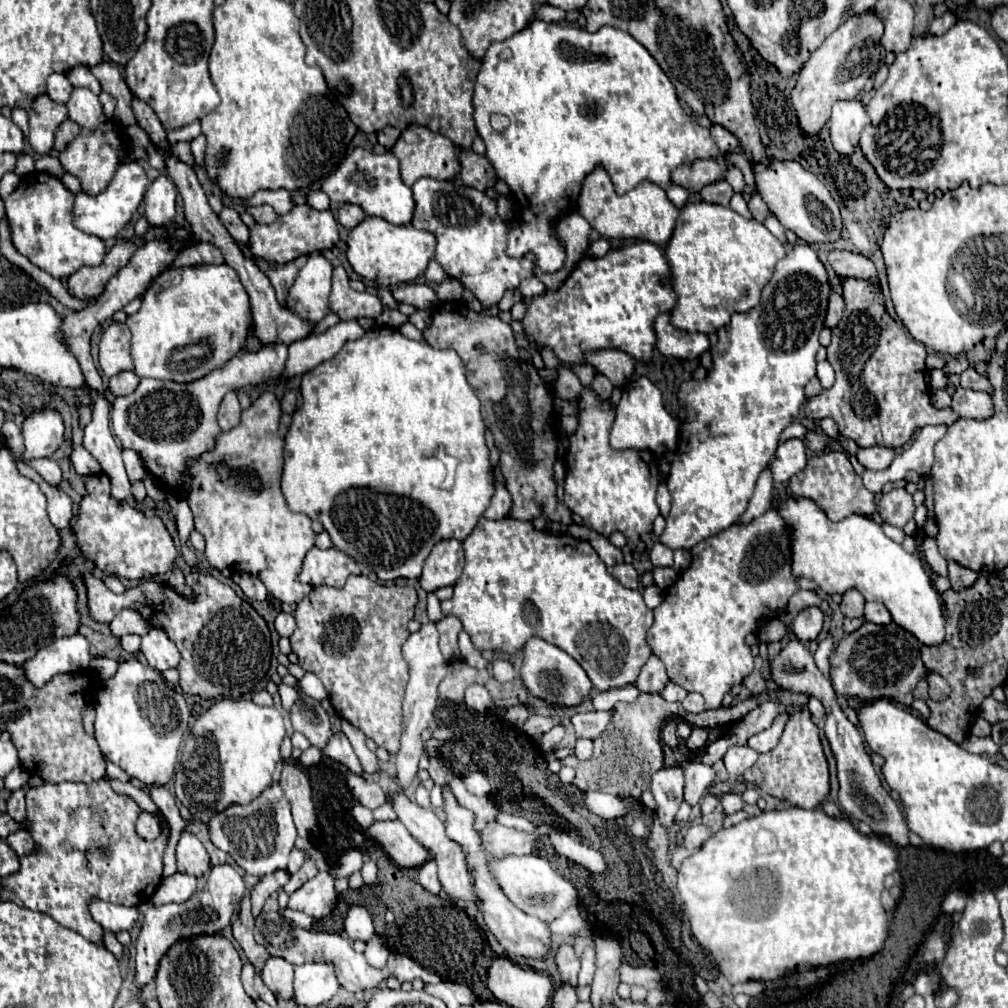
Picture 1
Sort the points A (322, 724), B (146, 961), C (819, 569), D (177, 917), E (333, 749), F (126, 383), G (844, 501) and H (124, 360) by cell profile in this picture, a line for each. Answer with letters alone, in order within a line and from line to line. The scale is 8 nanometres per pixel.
A
B D
C
E
F
G
H

